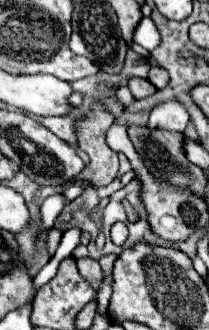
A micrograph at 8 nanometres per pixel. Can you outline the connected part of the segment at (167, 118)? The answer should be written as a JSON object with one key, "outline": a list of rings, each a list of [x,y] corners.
{"outline":[[[164,102],[156,106],[150,112],[150,120],[146,124],[148,128],[158,128],[158,130],[170,130],[170,132],[184,132],[188,126],[188,116],[182,104],[178,102]]]}

